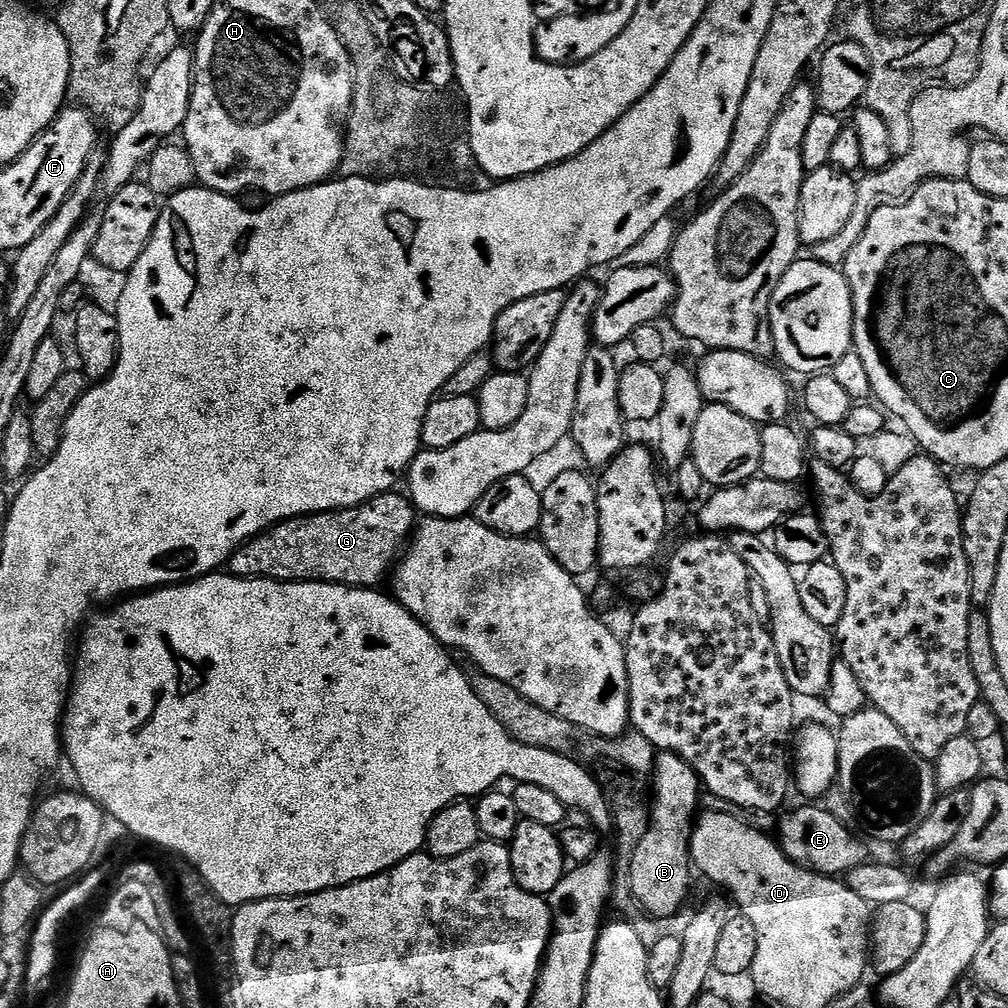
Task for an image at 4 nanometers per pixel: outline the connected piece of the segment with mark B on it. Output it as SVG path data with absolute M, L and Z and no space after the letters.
M660 752L654 760L650 780L656 783L656 797L650 803L652 821L634 850L632 861L626 866L627 887L633 900L657 921L663 922L684 904L688 887L694 877L692 851L692 830L697 819L696 807L700 804L702 785L696 771L682 758L672 752Z

